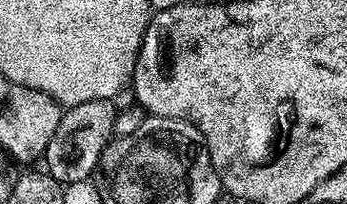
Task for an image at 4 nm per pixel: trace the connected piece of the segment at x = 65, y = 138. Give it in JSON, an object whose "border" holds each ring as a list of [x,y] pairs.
{"border":[[[95,99],[87,103],[70,105],[62,112],[61,118],[59,119],[59,127],[55,130],[55,135],[43,155],[43,162],[45,161],[44,168],[62,187],[66,185],[80,185],[88,182],[96,174],[101,152],[109,146],[110,141],[115,136],[113,128],[115,127],[117,111],[118,108],[112,100],[104,101],[103,99]]]}

